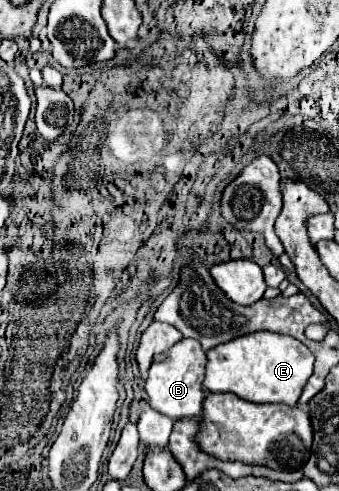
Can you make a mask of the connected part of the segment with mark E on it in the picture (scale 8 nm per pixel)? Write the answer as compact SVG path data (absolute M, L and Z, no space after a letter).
M259 330L207 350L203 384L209 392L233 392L249 402L281 402L295 406L307 378L313 372L313 362L315 356L301 340L279 332Z

